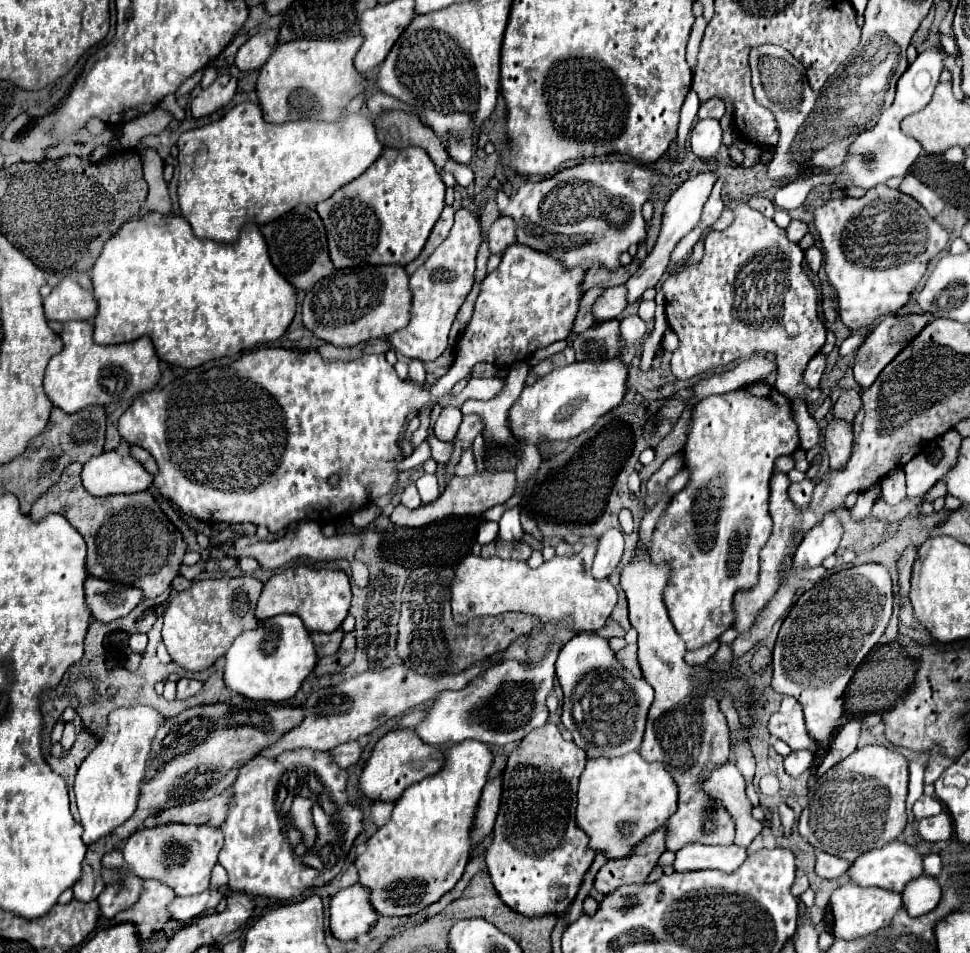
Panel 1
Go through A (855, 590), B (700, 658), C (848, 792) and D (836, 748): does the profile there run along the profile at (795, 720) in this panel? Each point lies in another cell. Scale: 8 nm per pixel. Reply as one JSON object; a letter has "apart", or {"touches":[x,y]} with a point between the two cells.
{"A":{"touches":[805,724]},"B":"apart","C":"apart","D":"apart"}

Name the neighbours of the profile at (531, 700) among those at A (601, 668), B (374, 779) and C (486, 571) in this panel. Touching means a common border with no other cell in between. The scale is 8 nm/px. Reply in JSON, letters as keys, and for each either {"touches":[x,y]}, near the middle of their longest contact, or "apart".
{"A":{"touches":[559,651]},"B":{"touches":[424,742]},"C":{"touches":[570,623]}}

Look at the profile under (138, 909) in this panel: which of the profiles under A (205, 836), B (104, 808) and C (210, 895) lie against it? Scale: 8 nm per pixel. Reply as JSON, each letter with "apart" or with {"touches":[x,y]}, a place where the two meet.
{"A":{"touches":[163,883]},"B":"apart","C":{"touches":[168,908]}}

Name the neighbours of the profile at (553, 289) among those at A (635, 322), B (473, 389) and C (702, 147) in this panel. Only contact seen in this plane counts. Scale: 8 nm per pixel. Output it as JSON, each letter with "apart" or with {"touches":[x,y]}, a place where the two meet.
{"A":"apart","B":{"touches":[441,395]},"C":"apart"}

